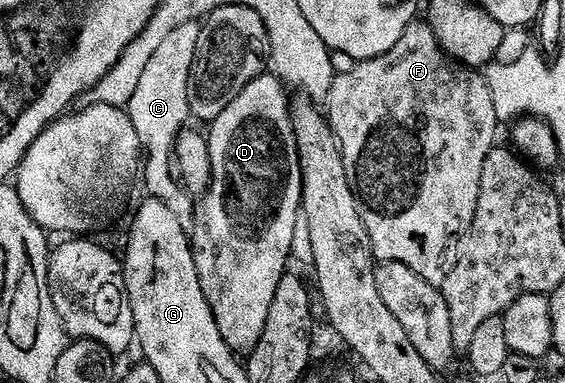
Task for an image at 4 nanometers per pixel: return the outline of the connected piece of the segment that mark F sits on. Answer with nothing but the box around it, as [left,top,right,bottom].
[326,20,498,287]

